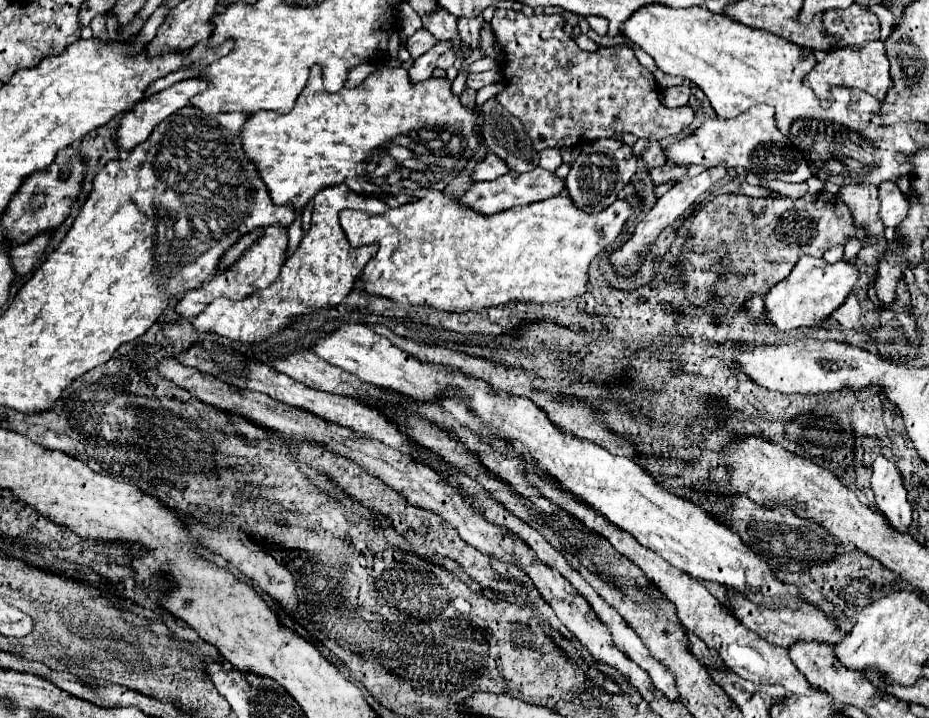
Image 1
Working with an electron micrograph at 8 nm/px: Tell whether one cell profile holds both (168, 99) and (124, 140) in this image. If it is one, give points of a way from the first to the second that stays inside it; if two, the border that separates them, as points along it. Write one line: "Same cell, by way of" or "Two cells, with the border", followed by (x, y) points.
Same cell, by way of (170, 108)

